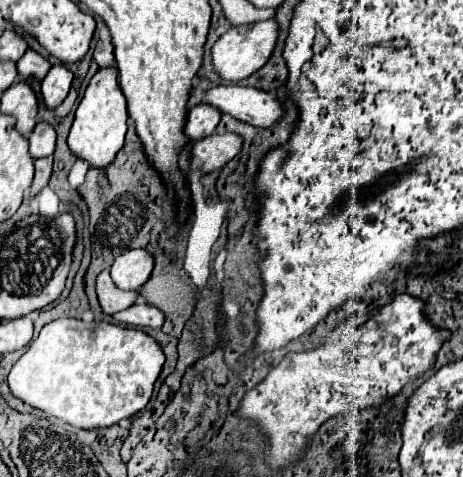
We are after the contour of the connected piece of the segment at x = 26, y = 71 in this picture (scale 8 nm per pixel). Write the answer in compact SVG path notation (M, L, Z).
M29 48L29 50L21 56L21 60L17 62L17 70L19 70L19 74L21 74L23 78L43 80L45 74L49 72L49 68L51 68L51 64L49 64L41 54L37 54L37 52L31 50L31 48Z

